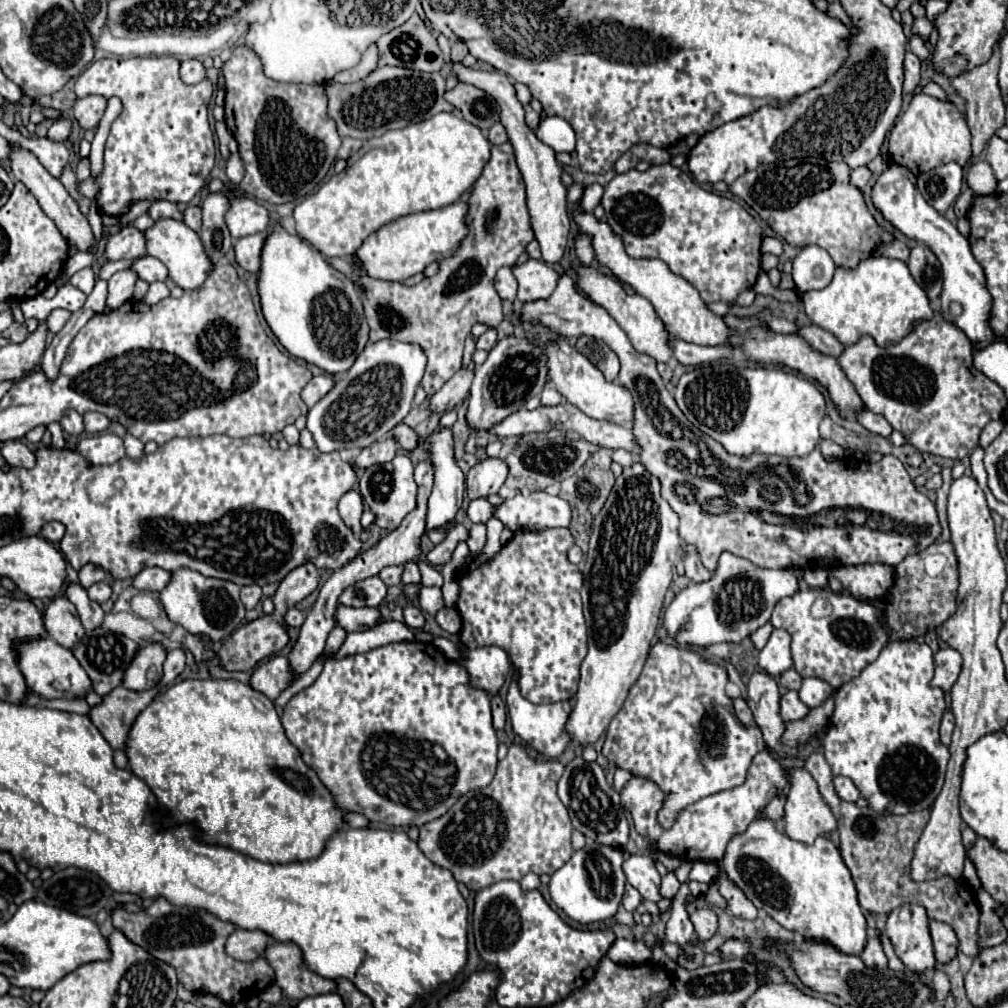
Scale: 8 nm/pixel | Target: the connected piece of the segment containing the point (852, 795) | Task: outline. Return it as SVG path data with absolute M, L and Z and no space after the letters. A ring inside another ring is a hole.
M834 776L834 790L836 790L836 794L842 798L842 800L846 800L846 802L856 802L858 798L860 798L860 794L858 794L858 788L850 782L850 778L846 778L846 776Z

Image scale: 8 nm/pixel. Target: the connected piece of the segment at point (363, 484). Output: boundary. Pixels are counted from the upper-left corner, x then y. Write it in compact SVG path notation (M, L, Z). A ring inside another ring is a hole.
M398 454L392 462L382 466L370 466L364 470L360 478L360 494L364 502L370 506L370 510L376 516L376 526L384 530L396 530L400 522L416 508L416 492L418 486L414 482L414 466L408 456Z

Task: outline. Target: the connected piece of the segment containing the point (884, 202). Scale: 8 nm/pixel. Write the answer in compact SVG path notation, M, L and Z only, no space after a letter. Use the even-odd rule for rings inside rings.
M894 162L876 178L876 184L872 186L872 202L896 230L900 230L904 236L916 242L926 244L936 254L936 258L944 266L944 290L940 296L944 318L954 322L972 340L972 344L988 346L996 338L996 334L988 326L992 300L984 286L984 272L970 252L968 238L964 238L952 222L948 222L924 200L924 196L916 186L916 176L904 166L898 166ZM950 300L956 300L962 306L962 314L952 316L946 310L950 308Z

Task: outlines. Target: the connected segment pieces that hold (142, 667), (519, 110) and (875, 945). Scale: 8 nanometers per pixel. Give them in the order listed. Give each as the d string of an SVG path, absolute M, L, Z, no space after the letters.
M160 642L142 644L136 650L130 666L124 672L124 682L128 690L148 690L162 676L162 664L166 660L168 650Z
M450 62L450 74L456 78L456 82L472 84L484 92L488 92L502 108L502 124L508 132L508 138L514 146L516 154L516 164L522 172L524 184L526 184L526 196L528 196L528 210L534 222L534 238L540 242L542 248L542 260L544 262L558 262L564 254L568 232L570 232L570 216L568 216L568 206L566 206L566 186L560 182L560 166L556 162L556 154L550 146L542 144L536 134L526 126L524 122L524 108L518 102L514 88L510 80L504 74L498 72L482 72L482 70L472 70L464 66L462 62Z
M878 932L872 938L868 938L868 944L866 944L864 952L860 954L860 958L862 958L862 962L868 968L880 968L880 970L884 970L888 966L888 958L886 958L886 954L882 950L880 940L878 940Z

